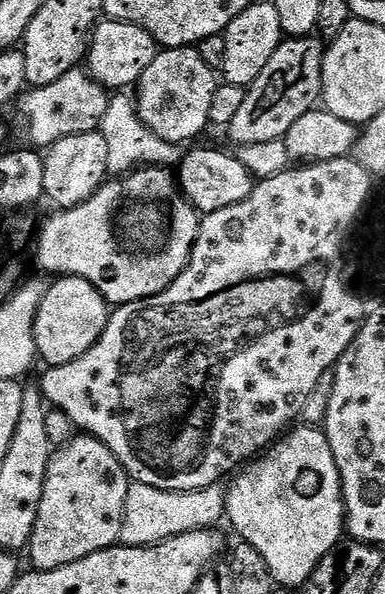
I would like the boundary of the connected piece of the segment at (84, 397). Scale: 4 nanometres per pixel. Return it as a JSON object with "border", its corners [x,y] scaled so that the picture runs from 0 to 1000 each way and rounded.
{"border":[[[330,512],[306,513],[281,530],[273,556],[239,586],[221,589],[221,596],[210,596],[210,603],[190,603],[190,609],[169,609],[169,616],[125,618],[122,628],[114,630],[112,641],[106,641],[112,672],[122,675],[125,682],[145,694],[169,695],[195,712],[197,722],[208,729],[273,744],[273,751],[283,751],[283,758],[294,758],[294,764],[306,774],[330,768],[330,751],[319,751],[325,747],[319,724],[314,724],[314,714],[304,710],[304,704],[294,697],[283,697],[294,670],[283,670],[273,680],[273,673],[262,670],[257,660],[268,653],[268,640],[283,650],[299,636],[294,633],[299,606],[309,599],[319,559],[330,549],[330,532],[335,532],[330,525],[335,525]]]}

